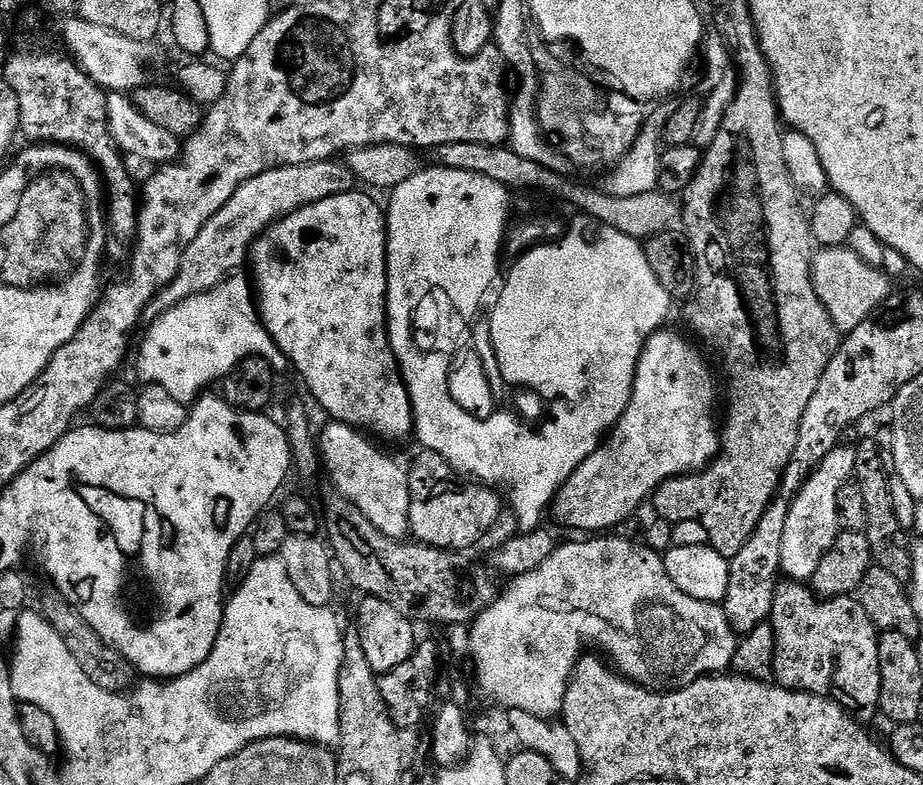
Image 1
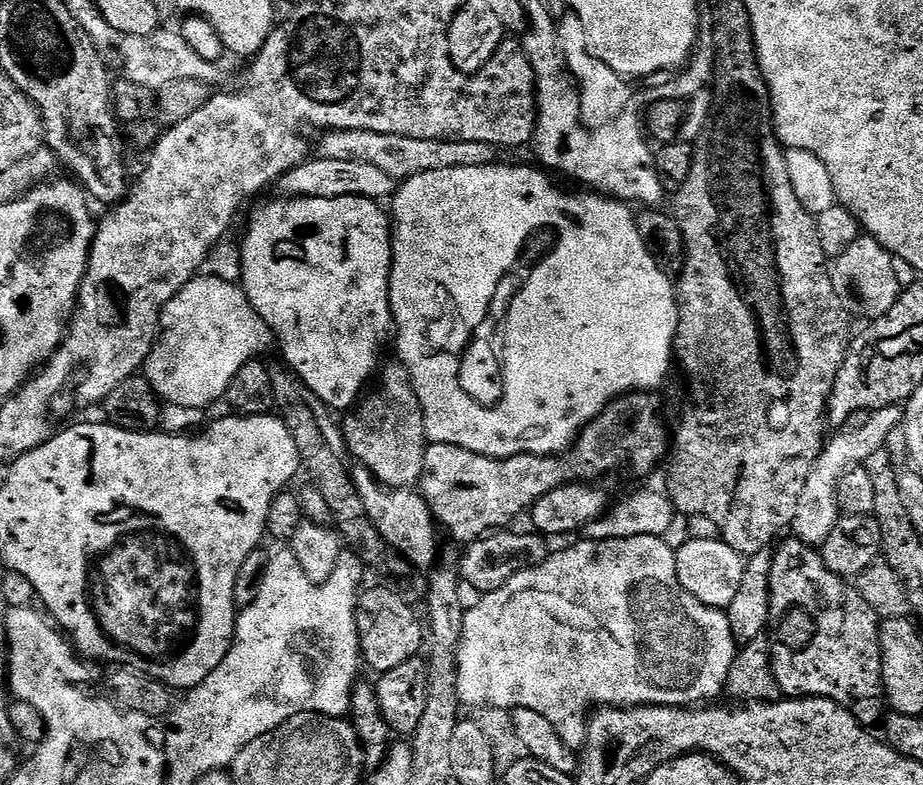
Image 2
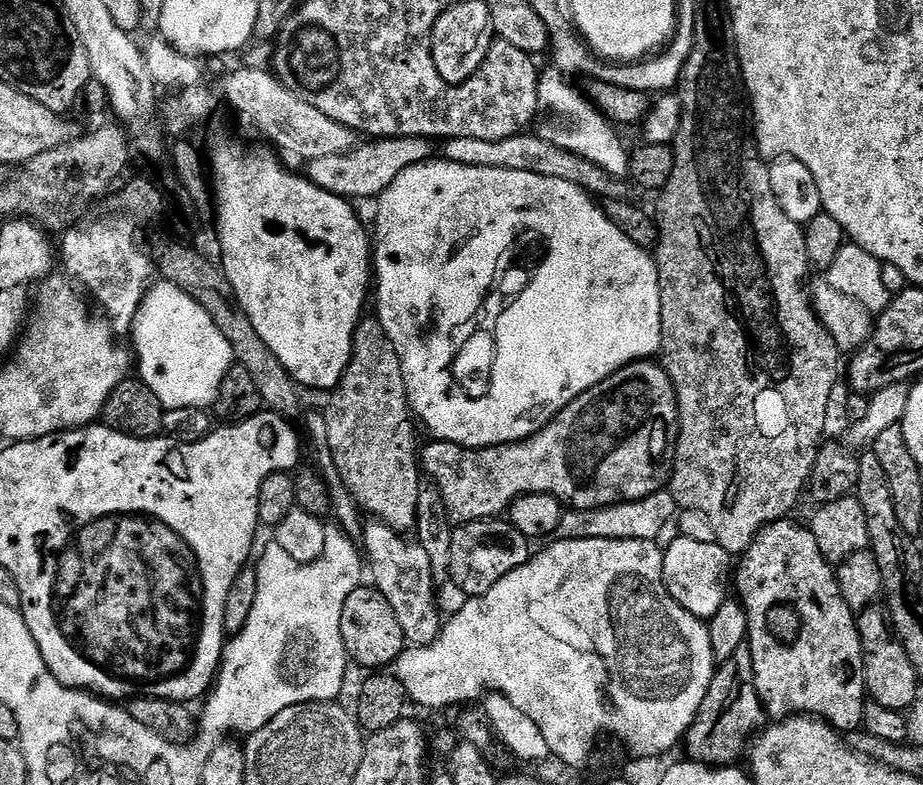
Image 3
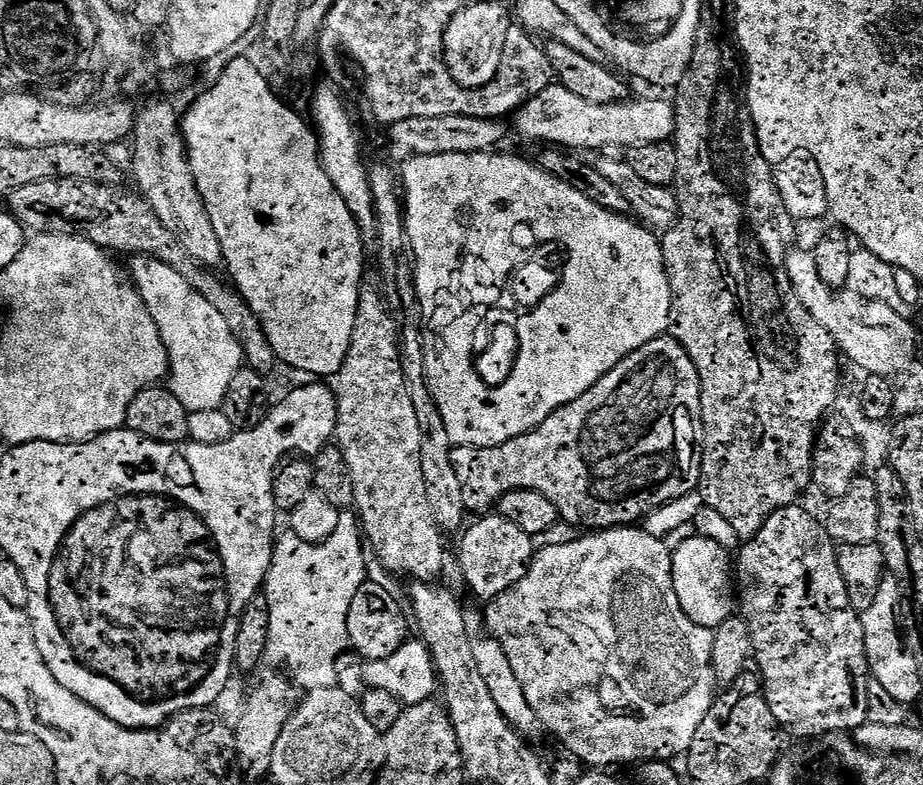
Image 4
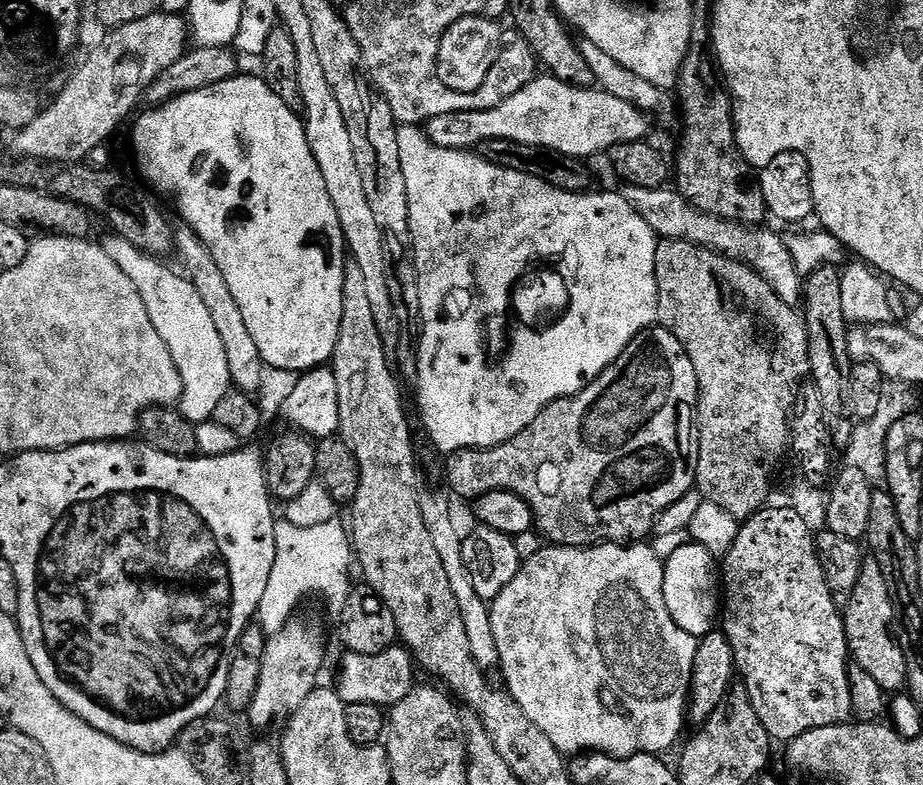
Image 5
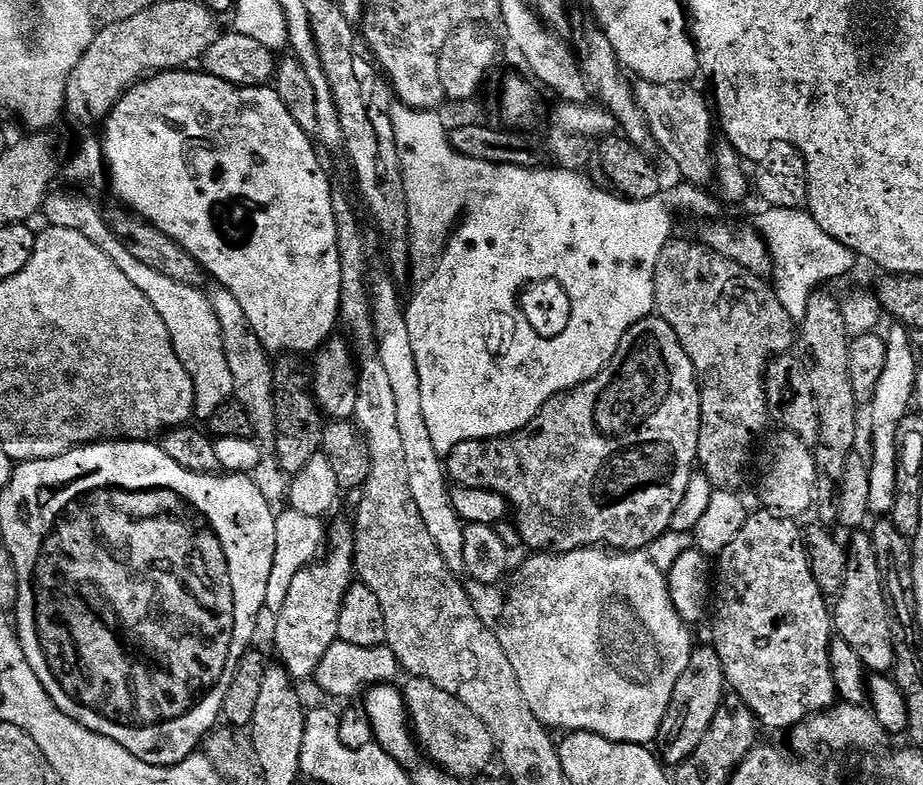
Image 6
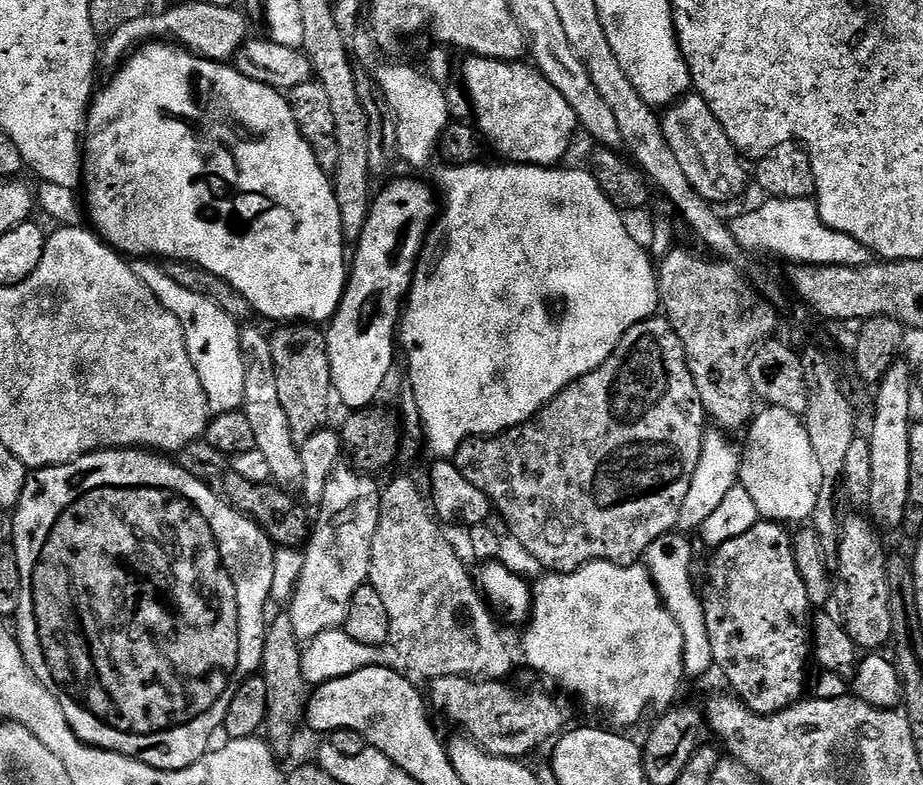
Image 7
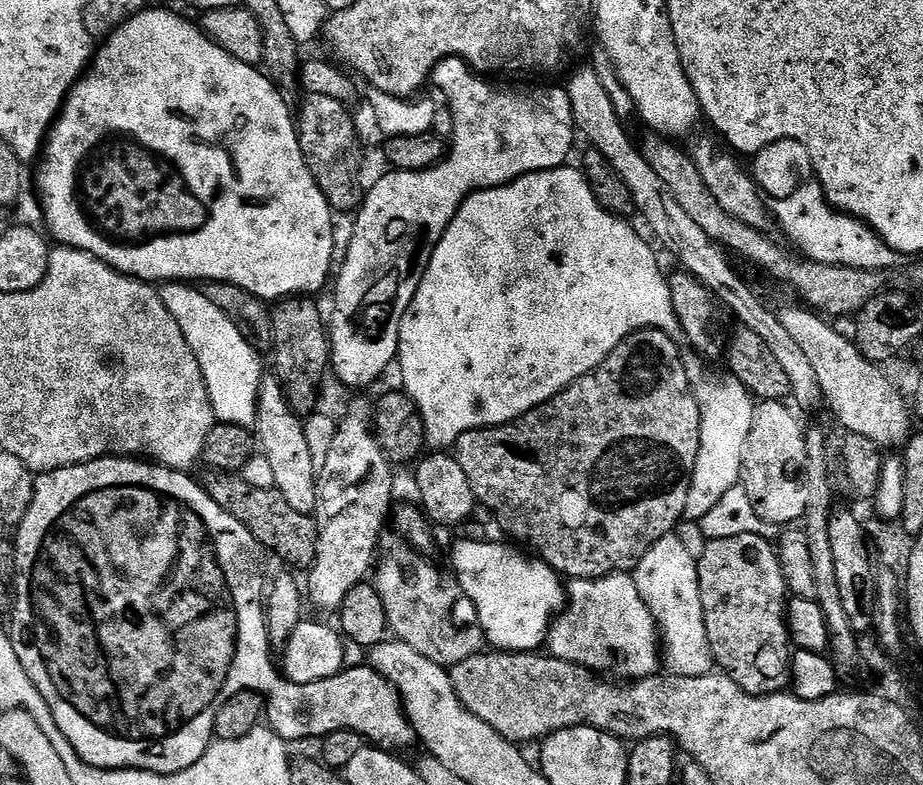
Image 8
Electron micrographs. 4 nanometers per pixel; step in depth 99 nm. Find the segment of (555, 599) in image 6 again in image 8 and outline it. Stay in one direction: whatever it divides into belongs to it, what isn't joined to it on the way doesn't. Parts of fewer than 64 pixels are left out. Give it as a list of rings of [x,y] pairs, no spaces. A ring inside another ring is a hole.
[[[628,574],[571,581],[564,611],[552,622],[546,648],[554,658],[624,682],[655,676],[662,668],[660,630],[646,602],[642,602],[642,594],[638,594],[635,579]]]

